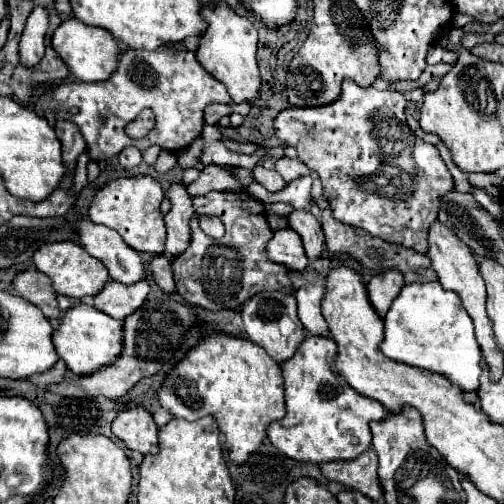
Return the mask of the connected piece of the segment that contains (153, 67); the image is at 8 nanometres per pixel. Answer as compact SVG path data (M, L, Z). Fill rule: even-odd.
M170 45L160 49L122 49L118 55L118 67L106 81L66 81L44 91L34 111L44 117L48 111L60 119L74 121L86 139L86 153L94 161L116 157L122 149L134 145L140 151L150 145L158 145L168 151L186 149L204 127L204 107L212 101L228 103L230 95L226 87L206 73L194 57L194 51L176 51ZM78 107L78 115L70 115L70 109ZM142 109L152 109L156 117L154 131L144 139L130 139L124 133L128 121L132 121Z

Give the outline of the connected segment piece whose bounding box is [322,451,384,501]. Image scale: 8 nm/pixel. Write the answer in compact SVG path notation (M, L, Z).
M364 451L350 461L332 461L322 465L322 473L330 481L340 481L356 491L368 495L374 501L380 501L384 491L378 479L378 455L376 451Z

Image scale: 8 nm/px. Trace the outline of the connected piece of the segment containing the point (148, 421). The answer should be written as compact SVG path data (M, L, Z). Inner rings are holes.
M144 407L120 411L112 421L112 433L132 451L140 451L144 455L158 451L158 425Z

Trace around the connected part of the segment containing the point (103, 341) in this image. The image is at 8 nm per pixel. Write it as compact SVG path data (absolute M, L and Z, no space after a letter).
M78 303L64 311L64 317L60 319L58 329L52 335L56 353L68 369L76 375L88 375L96 371L98 367L104 367L112 363L120 355L122 349L122 321L112 319L110 315L104 315L104 311L96 309L88 303Z

